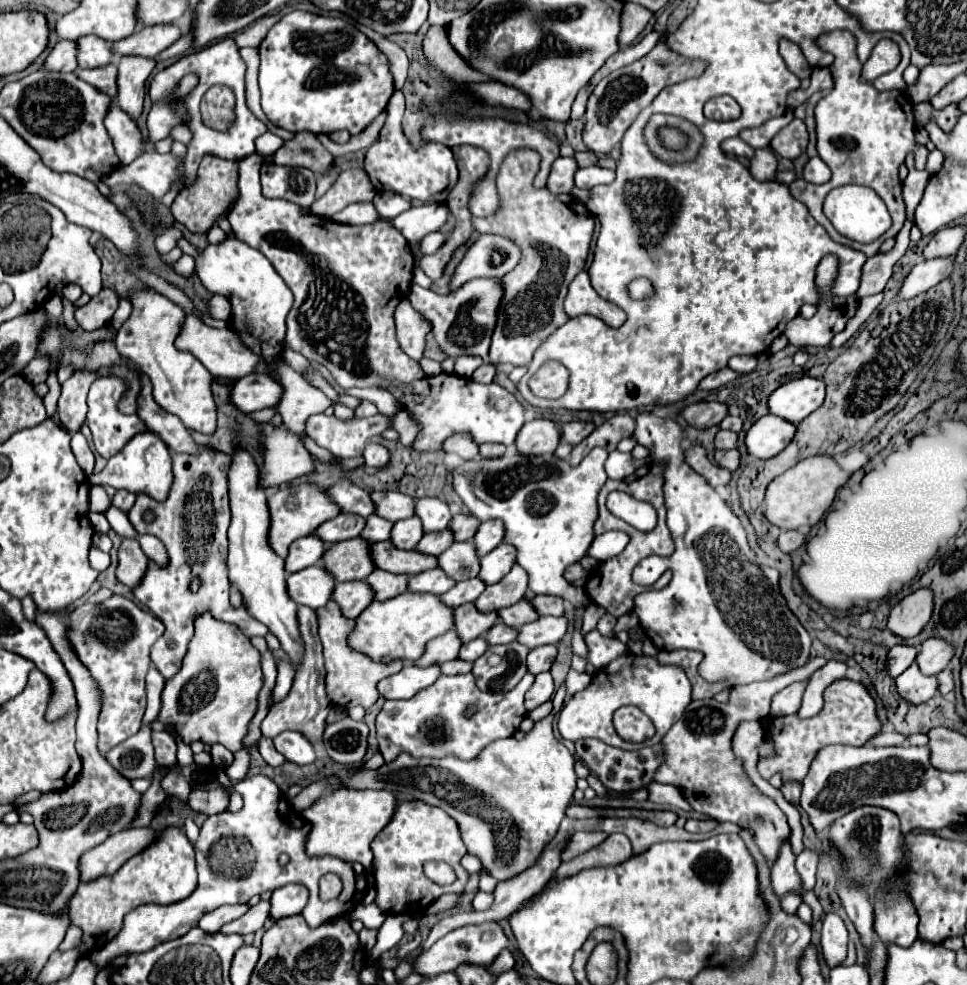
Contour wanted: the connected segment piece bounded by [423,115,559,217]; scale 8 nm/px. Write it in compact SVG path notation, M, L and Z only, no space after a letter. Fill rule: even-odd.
M431 115L431 117L427 117L427 121L423 125L423 137L425 137L425 141L443 141L447 147L467 143L467 145L481 147L481 149L485 149L489 153L489 159L491 159L489 173L475 185L475 191L471 193L471 197L491 197L491 211L485 211L485 217L493 215L497 211L497 207L499 207L499 197L497 197L497 189L495 189L495 177L497 177L501 161L505 159L505 155L509 151L513 151L517 147L531 147L531 149L537 149L541 153L541 169L539 169L539 173L535 177L535 187L537 189L545 187L549 167L559 157L557 143L551 141L545 133L535 131L531 127L525 127L525 125L519 125L519 123L507 123L507 121L501 121L501 119L479 119L479 121L475 121L475 119L467 119L467 117Z

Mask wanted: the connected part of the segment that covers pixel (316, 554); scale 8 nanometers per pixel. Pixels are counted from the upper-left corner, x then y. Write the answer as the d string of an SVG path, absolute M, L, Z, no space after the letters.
M313 535L301 537L301 539L293 541L293 545L289 545L289 553L285 557L285 571L295 573L305 567L311 567L321 561L323 553L325 553L323 541L317 541L317 537L313 537Z

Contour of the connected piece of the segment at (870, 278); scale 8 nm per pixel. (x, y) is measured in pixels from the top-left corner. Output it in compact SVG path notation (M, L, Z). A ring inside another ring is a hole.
M905 221L901 233L897 235L897 243L889 253L877 253L875 257L867 259L863 269L861 269L861 285L857 289L857 297L869 297L869 295L877 295L885 289L885 283L891 277L891 269L893 265L901 259L901 255L907 251L909 247L909 229L913 227L913 223Z

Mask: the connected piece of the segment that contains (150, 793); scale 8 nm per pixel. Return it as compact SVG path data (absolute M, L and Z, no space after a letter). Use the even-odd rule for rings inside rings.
M159 775L153 777L151 787L141 795L141 813L137 813L137 821L133 821L133 825L129 827L149 827L151 819L155 817L157 807L161 807L161 803L165 801L165 793L159 785Z

